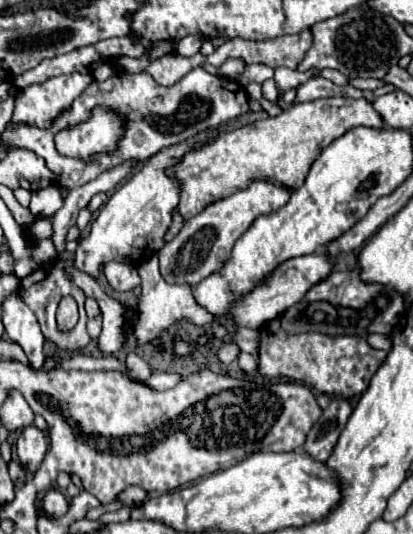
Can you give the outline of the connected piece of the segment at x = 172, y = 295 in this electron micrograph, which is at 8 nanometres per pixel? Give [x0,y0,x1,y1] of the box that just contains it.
[133,253,213,345]

